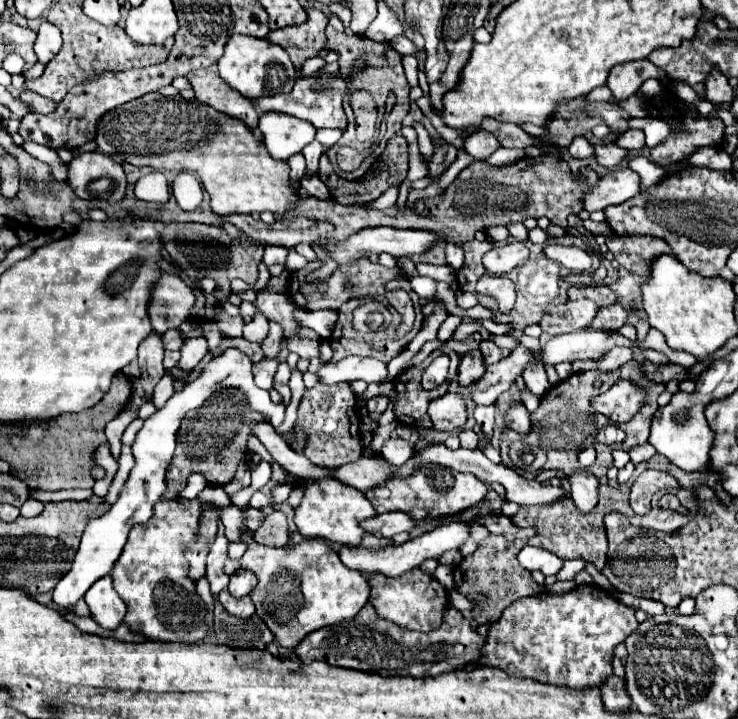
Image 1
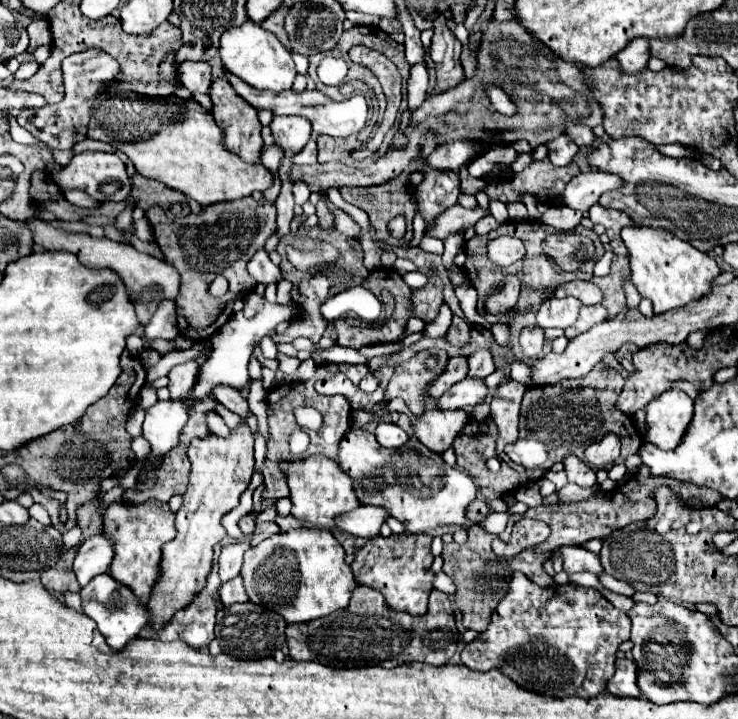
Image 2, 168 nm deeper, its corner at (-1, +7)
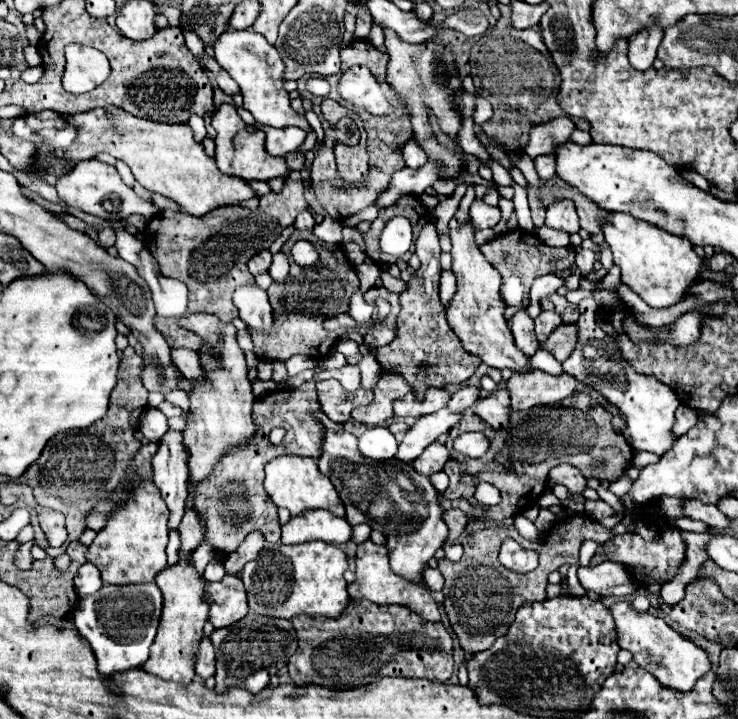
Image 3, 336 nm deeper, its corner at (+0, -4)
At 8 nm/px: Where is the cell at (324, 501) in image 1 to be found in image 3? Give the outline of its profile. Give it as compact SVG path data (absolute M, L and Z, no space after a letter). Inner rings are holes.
M278 456L266 464L266 492L278 508L288 508L292 516L306 510L330 510L336 516L346 516L346 508L332 486L332 482L320 472L316 460L302 456Z

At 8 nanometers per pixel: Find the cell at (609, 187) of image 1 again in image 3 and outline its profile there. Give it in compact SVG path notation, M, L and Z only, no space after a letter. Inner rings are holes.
M554 200L552 204L548 204L546 208L546 226L556 228L556 230L564 230L564 232L578 232L580 224L578 224L578 214L576 214L576 206L572 200Z

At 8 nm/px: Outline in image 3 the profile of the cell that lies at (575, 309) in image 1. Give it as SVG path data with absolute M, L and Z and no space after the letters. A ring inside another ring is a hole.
M540 312L538 318L534 318L536 324L536 336L540 342L546 342L550 334L562 324L562 318L556 312Z

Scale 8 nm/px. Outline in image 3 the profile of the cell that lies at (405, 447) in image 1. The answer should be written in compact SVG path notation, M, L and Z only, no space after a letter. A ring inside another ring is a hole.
M368 428L358 438L358 448L372 460L388 460L398 452L398 442L388 428Z

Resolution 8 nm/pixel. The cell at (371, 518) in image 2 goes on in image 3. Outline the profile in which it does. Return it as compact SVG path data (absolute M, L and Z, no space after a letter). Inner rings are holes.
M328 510L306 512L304 516L290 518L290 522L282 526L284 544L322 540L326 544L342 546L350 542L350 538L352 538L352 526L348 524L348 520L332 516L332 512Z

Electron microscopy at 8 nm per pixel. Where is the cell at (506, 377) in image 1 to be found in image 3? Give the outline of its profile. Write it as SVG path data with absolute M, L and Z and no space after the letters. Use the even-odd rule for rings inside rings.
M442 408L434 414L420 416L414 426L406 432L404 440L398 446L396 458L402 462L412 462L422 454L422 450L438 440L442 434L446 434L458 420L462 418L462 412L450 412L448 408Z

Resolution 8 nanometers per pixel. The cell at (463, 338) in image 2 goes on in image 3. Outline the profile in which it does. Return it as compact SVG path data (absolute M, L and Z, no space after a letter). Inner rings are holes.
M428 222L416 240L416 254L422 266L408 280L408 288L400 294L402 310L398 314L398 334L392 344L378 348L378 362L386 372L400 372L412 386L418 398L424 396L424 390L430 386L446 386L466 382L478 364L482 362L474 354L466 352L446 322L444 308L438 298L438 280L440 280L440 242L432 222ZM420 364L430 364L428 370L420 370Z

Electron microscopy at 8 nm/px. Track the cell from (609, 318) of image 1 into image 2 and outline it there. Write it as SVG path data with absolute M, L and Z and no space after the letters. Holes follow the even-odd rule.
M593 305L593 307L583 307L581 313L579 313L579 319L575 325L571 325L569 329L565 329L565 337L567 339L573 339L577 337L579 333L587 331L589 327L593 327L595 323L601 323L603 319L607 317L607 311L603 305Z

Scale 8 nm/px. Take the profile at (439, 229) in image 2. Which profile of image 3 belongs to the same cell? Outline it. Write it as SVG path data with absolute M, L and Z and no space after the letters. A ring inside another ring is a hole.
M482 200L472 202L472 228L494 228L500 222L500 210L484 204Z

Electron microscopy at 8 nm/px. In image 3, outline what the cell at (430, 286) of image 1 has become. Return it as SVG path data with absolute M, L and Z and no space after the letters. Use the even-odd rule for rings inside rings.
M388 272L382 274L382 284L384 284L384 288L388 288L390 292L396 292L396 294L402 294L406 290L406 282L400 278L392 278Z

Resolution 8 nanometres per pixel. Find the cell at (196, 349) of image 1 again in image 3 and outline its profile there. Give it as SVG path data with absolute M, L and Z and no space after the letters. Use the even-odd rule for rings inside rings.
M168 430L160 440L160 450L152 458L154 484L158 486L168 510L170 528L178 528L184 516L184 504L188 498L188 454L184 446L184 430Z

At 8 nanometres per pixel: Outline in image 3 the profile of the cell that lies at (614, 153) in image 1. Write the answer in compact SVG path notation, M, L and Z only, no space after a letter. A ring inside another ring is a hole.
M568 116L554 118L548 124L538 124L532 130L532 136L524 147L524 152L532 159L540 154L552 154L558 146L570 142L570 136L574 130L576 126Z

